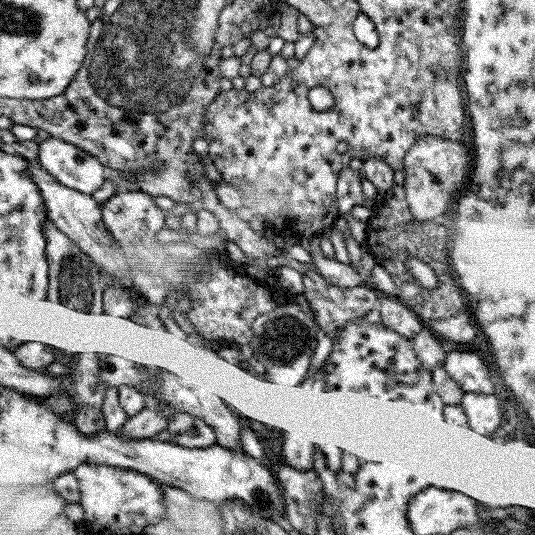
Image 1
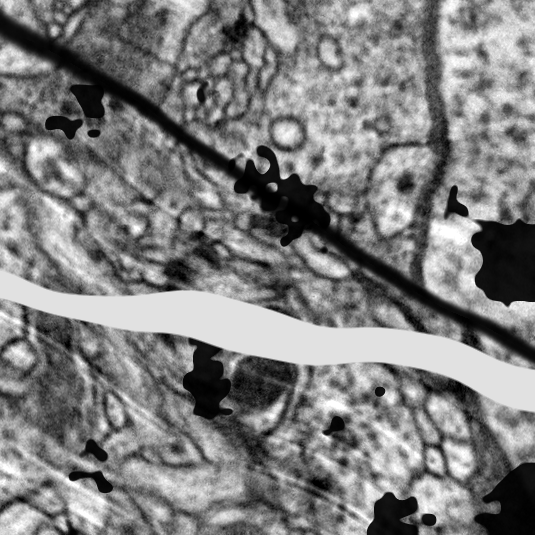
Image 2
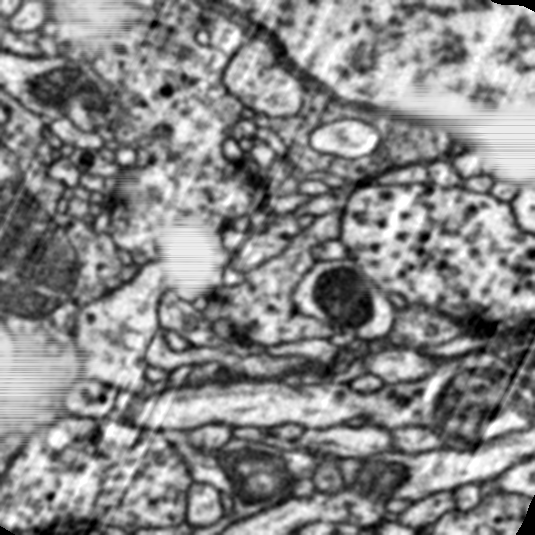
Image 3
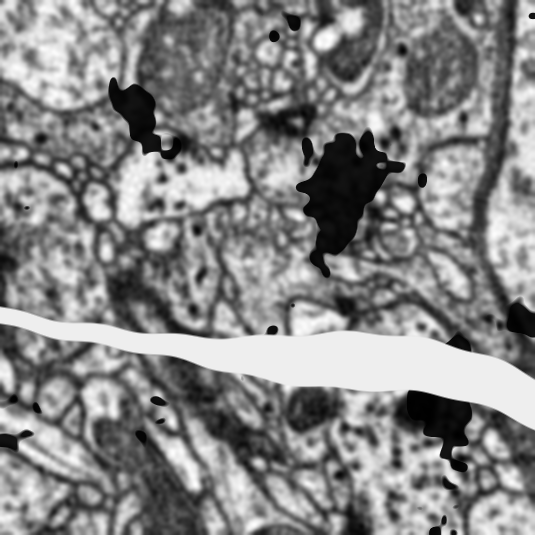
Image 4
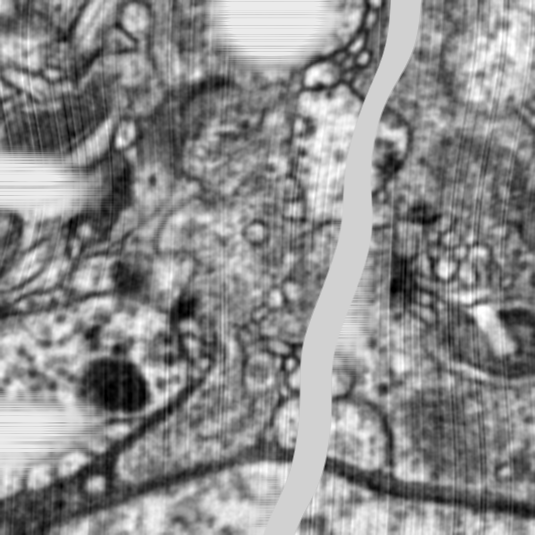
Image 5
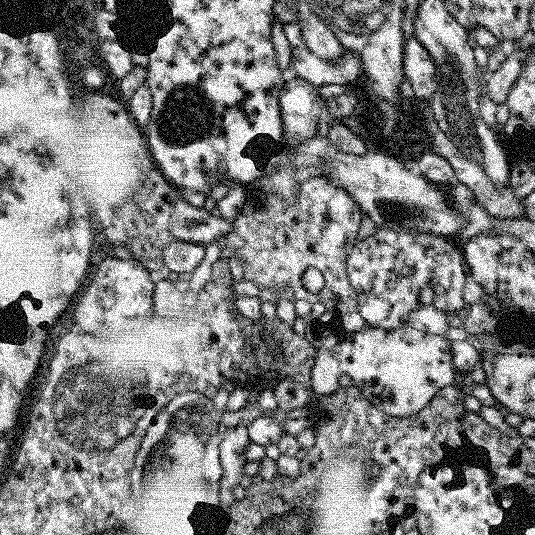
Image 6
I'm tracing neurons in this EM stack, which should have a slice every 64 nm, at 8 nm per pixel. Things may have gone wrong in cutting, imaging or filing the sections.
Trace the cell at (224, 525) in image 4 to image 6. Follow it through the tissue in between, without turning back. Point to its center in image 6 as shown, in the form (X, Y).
(418, 67)

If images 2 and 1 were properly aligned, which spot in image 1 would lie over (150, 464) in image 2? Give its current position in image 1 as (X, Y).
(165, 447)

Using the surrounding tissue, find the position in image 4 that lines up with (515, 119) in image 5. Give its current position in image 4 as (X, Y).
(125, 33)

